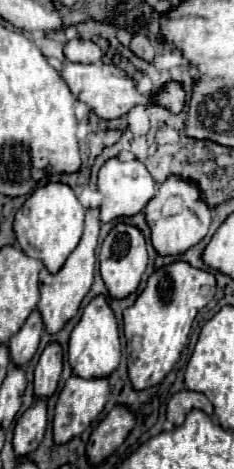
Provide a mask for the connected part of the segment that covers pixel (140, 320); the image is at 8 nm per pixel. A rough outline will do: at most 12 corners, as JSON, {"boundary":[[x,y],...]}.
{"boundary":[[188,262],[156,268],[124,310],[134,388],[178,362],[216,278]]}

